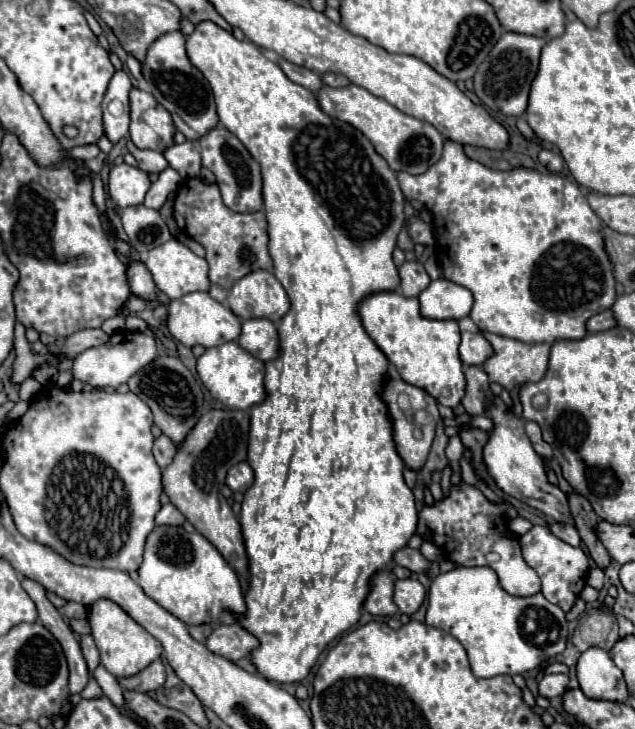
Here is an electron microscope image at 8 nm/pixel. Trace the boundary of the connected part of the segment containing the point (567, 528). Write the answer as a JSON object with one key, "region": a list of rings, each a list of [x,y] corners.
{"region":[[[553,523],[549,529],[551,529],[551,533],[555,533],[555,537],[559,537],[561,541],[565,541],[565,543],[569,543],[569,545],[573,545],[573,547],[581,545],[579,533],[577,533],[577,529],[575,529],[573,525],[565,525],[565,523]]]}

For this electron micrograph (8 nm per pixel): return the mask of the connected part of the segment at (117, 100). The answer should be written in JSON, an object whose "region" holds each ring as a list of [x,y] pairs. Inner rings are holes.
{"region":[[[115,71],[103,99],[103,129],[113,145],[129,131],[129,91],[129,75],[125,71]]]}

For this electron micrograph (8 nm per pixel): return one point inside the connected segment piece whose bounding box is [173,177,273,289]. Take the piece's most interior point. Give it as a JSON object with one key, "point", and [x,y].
{"point":[236,244]}

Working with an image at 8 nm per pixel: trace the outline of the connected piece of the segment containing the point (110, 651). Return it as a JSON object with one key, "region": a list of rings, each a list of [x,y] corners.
{"region":[[[107,599],[97,601],[87,611],[89,611],[89,617],[87,619],[89,619],[89,625],[91,625],[91,635],[93,635],[95,643],[97,643],[99,653],[101,653],[101,663],[117,679],[133,677],[135,673],[143,671],[149,663],[153,663],[155,659],[161,657],[163,647],[159,645],[159,641],[155,637],[151,637],[139,623],[135,623],[113,601],[107,601]]]}

